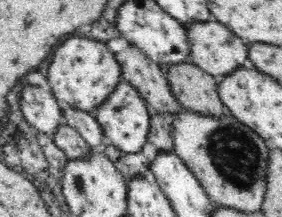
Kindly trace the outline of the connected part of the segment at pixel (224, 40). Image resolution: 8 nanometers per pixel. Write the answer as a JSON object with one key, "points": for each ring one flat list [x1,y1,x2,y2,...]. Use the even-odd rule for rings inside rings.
{"points":[[184,23,190,45,188,62,211,76,225,76,234,69,248,65,247,46,223,24]]}

